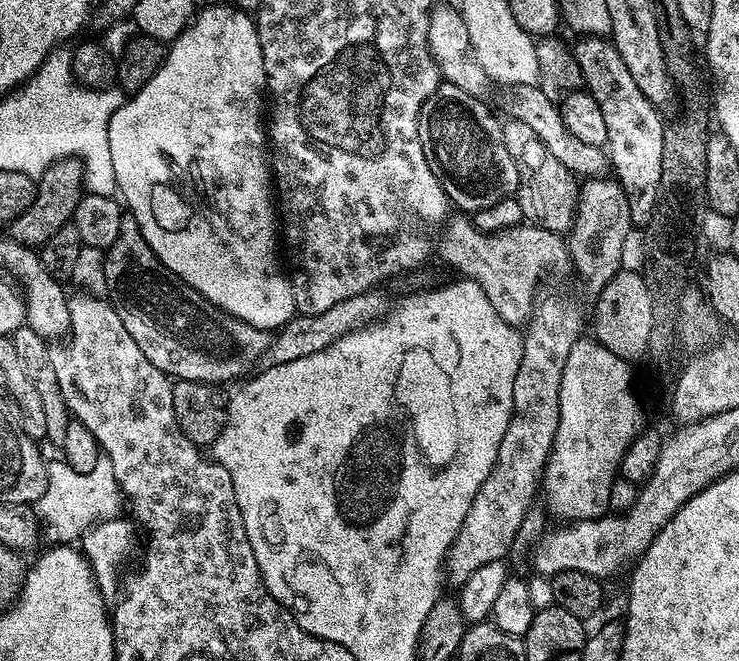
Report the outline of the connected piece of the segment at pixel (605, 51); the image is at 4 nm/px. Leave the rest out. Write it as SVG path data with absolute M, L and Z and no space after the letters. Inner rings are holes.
M581 35L577 40L580 41L574 44L574 53L582 70L584 88L596 99L606 121L606 151L611 171L616 172L618 185L628 199L633 225L648 224L660 199L666 124L660 121L661 113L657 108L638 90L634 78L630 78L630 70L626 70L626 62L622 62L622 54L618 54L611 39Z

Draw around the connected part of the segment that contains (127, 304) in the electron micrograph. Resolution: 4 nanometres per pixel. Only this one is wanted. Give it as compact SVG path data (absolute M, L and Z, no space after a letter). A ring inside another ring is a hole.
M131 214L125 215L118 238L104 252L102 282L108 287L107 299L124 317L130 330L130 338L138 342L142 354L146 354L146 358L150 358L150 362L154 362L154 366L158 366L158 370L162 370L169 378L203 380L205 384L217 386L223 385L223 380L239 381L257 367L255 364L259 360L263 361L267 357L268 350L273 345L273 337L265 329L250 326L250 322L209 304L201 292L194 290L186 281L178 278L178 274L171 272L156 257L154 250L150 250L150 242L146 242L138 222Z

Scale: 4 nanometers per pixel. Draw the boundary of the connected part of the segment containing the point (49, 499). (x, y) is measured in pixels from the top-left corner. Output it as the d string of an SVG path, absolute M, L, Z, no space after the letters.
M100 455L95 468L84 473L72 471L62 458L47 463L47 484L42 498L36 503L36 514L39 521L44 522L41 533L48 540L47 543L62 546L73 543L74 539L91 529L92 525L101 520L115 519L122 508L119 484L114 478L114 468L108 456Z

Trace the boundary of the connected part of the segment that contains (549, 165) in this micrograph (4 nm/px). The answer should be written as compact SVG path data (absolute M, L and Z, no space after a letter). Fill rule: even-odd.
M513 118L504 120L504 141L506 150L510 150L510 158L518 166L518 178L520 185L516 191L515 200L522 206L522 214L527 223L535 224L537 228L545 228L557 234L568 234L576 221L576 207L580 201L580 184L577 177L573 176L546 146L530 130L527 120Z

